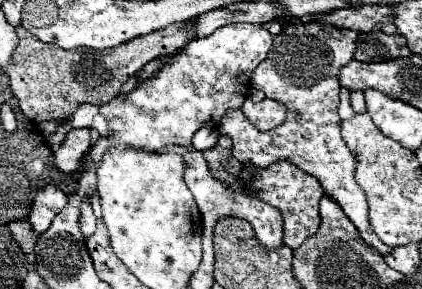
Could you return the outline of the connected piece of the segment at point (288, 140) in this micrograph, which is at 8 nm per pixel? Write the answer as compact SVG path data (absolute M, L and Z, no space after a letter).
M291 22L279 36L273 38L273 46L267 58L251 74L251 84L261 90L267 98L279 100L289 108L287 120L271 130L255 130L241 112L227 112L219 122L219 132L233 140L233 156L239 162L253 162L257 166L269 166L275 160L289 160L303 172L313 174L323 186L325 194L335 198L347 218L357 226L361 238L379 250L381 254L391 252L391 246L383 244L371 228L369 206L363 190L353 178L355 160L341 138L339 106L339 72L353 60L353 46L359 32L341 30L321 22Z

